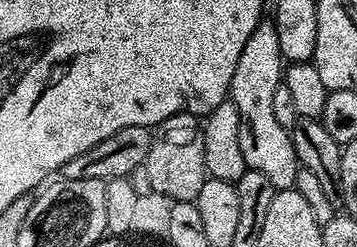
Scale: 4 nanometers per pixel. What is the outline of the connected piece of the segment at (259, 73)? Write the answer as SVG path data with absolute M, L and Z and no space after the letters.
M262 20L251 32L251 40L243 44L239 64L235 64L235 76L231 76L229 92L235 108L239 108L242 128L239 146L243 148L243 160L248 169L263 172L277 190L292 190L297 184L299 163L293 147L293 135L279 120L275 120L275 88L283 82L283 57L279 48L279 36L274 23Z

